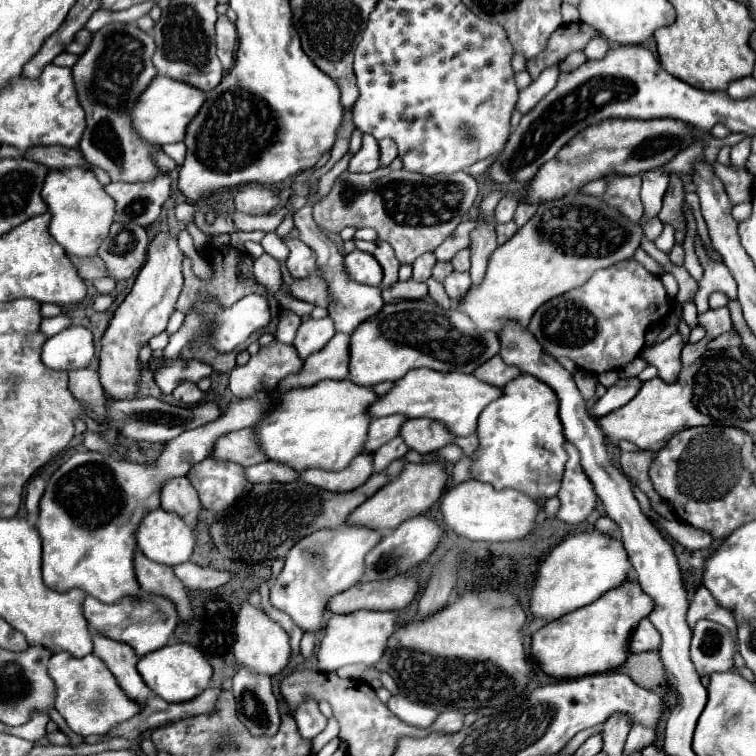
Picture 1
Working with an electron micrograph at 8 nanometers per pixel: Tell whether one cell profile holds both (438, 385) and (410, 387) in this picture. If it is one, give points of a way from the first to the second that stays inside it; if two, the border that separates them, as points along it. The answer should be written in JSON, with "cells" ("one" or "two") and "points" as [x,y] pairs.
{"cells":"one","points":[[423,378]]}

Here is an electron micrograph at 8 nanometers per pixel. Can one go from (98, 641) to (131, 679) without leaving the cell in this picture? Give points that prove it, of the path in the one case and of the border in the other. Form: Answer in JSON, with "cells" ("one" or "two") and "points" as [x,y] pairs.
{"cells":"one","points":[[116,663]]}

